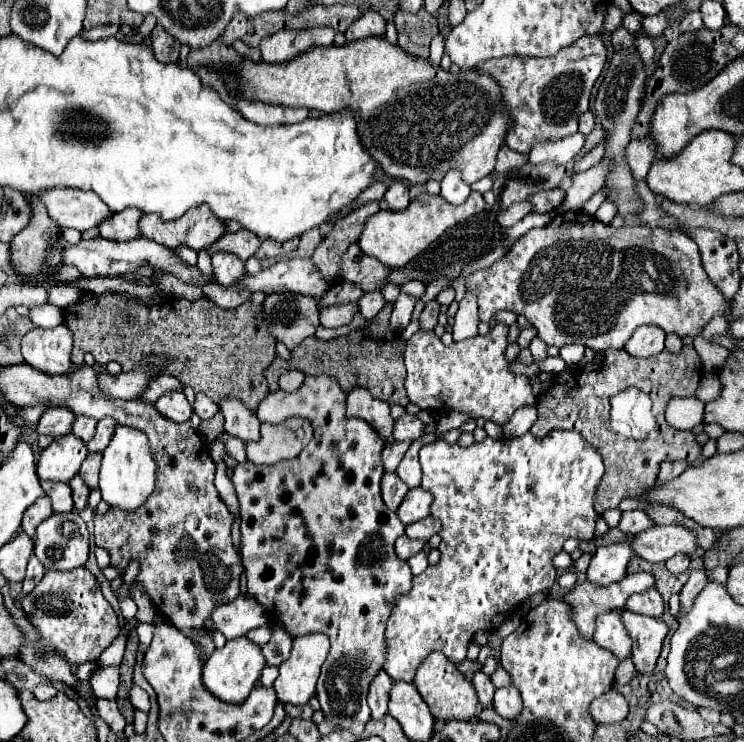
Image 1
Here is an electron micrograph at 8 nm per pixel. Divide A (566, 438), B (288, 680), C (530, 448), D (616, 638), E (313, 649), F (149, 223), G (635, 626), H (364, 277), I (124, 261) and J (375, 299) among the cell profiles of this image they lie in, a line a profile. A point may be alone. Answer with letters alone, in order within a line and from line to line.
A C
B E
D
F
G
H
I
J

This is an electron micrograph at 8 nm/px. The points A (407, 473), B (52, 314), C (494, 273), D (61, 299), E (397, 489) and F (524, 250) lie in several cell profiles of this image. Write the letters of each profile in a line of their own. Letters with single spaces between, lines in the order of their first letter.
A
B
C F
D
E

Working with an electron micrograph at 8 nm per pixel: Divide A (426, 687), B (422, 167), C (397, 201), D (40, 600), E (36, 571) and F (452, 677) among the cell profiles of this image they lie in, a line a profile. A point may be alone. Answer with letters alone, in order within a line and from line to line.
A F
B
C
D
E

